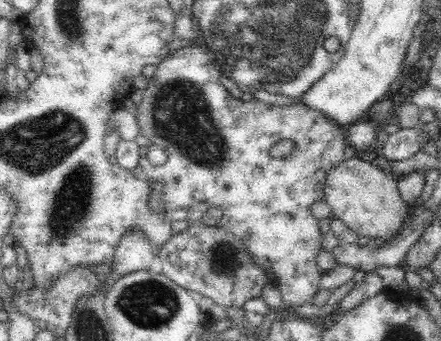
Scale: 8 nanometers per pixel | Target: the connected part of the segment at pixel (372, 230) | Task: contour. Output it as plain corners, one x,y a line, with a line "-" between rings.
353,157
335,165
325,177
325,196
323,201
329,204
331,217
340,219
351,228
358,237
389,239
397,235
408,220
412,204
406,203
399,194
398,177
385,173
375,164

